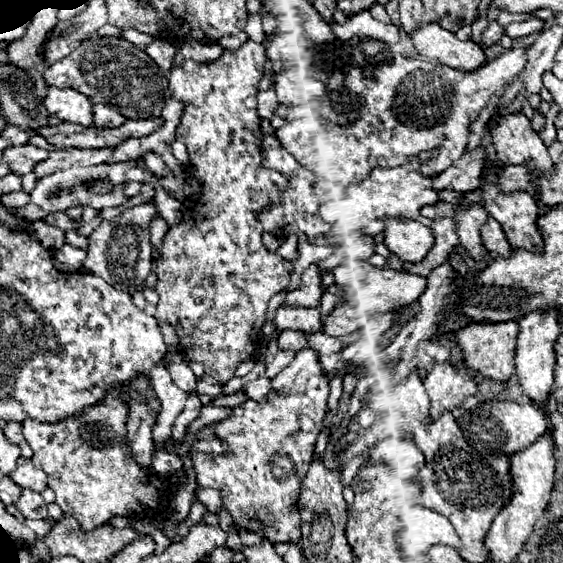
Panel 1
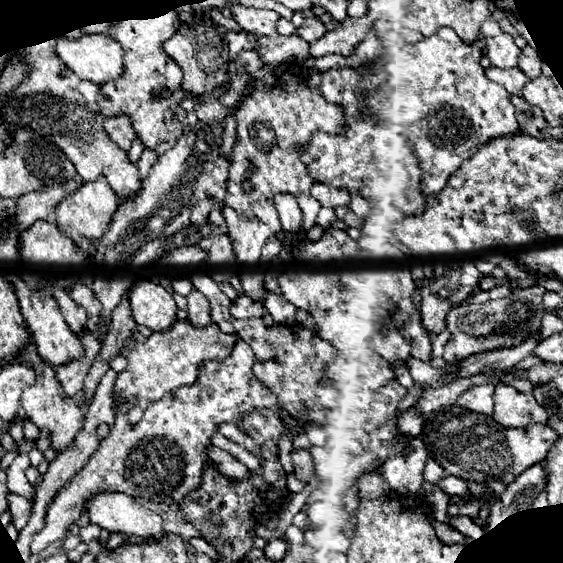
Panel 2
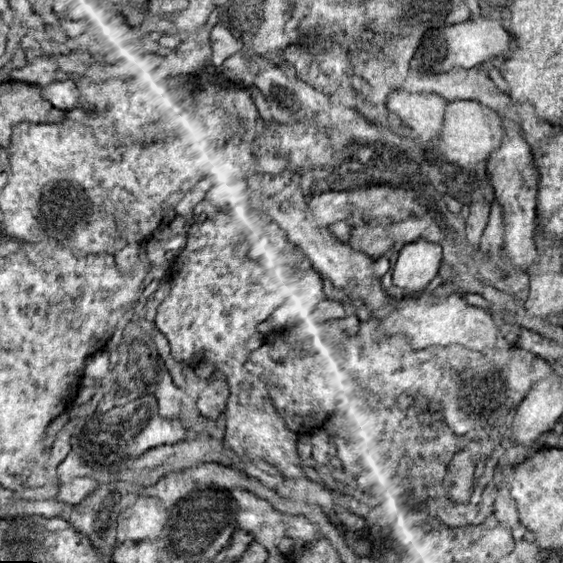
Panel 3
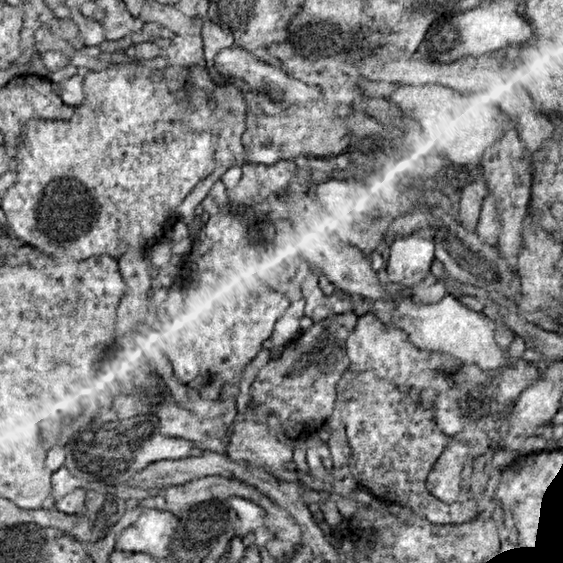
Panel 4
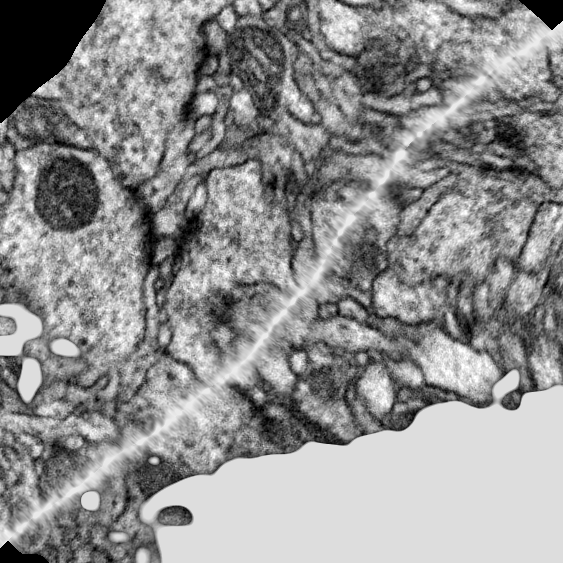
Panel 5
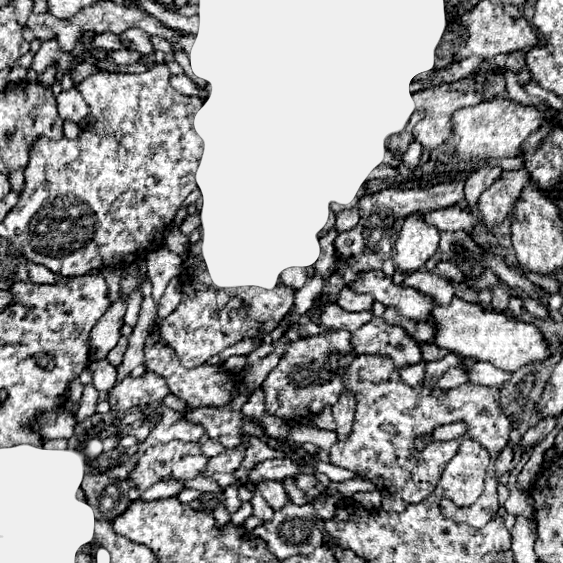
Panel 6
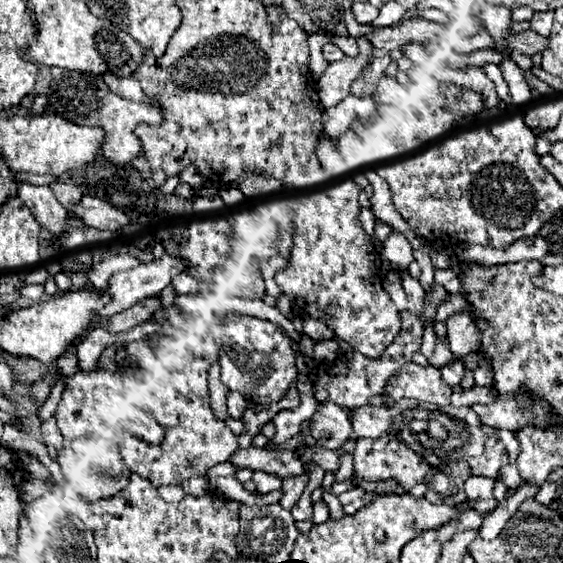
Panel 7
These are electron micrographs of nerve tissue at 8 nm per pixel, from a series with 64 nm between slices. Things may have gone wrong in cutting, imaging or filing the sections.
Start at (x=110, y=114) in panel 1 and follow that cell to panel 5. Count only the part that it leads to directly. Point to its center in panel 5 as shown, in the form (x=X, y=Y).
(x=348, y=98)

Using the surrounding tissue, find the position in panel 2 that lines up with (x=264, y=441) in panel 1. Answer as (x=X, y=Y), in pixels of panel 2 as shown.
(x=283, y=155)

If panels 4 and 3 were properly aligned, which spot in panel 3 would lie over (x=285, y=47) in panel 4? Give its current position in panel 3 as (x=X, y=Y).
(x=294, y=48)

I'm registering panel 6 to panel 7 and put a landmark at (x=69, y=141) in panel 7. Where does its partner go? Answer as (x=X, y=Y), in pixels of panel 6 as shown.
(x=490, y=124)

